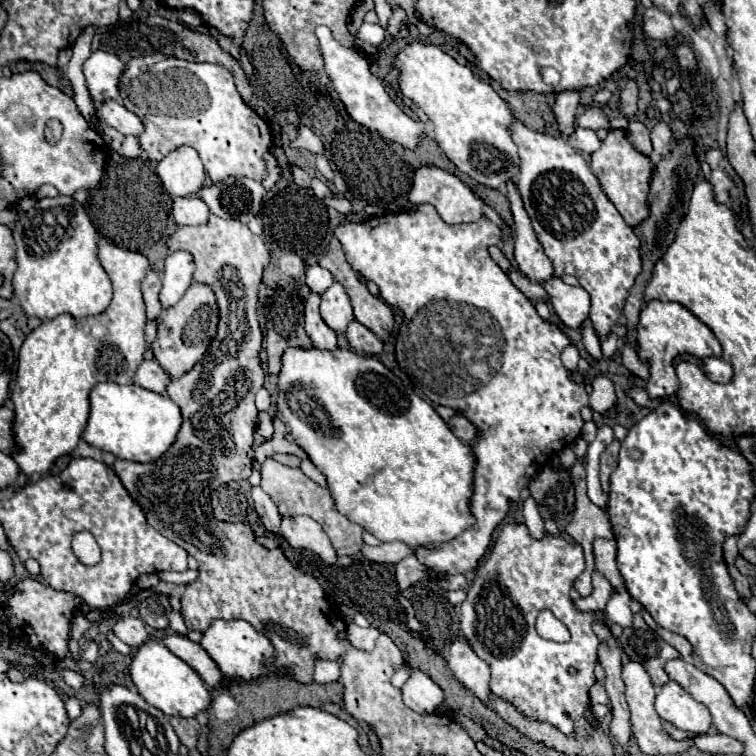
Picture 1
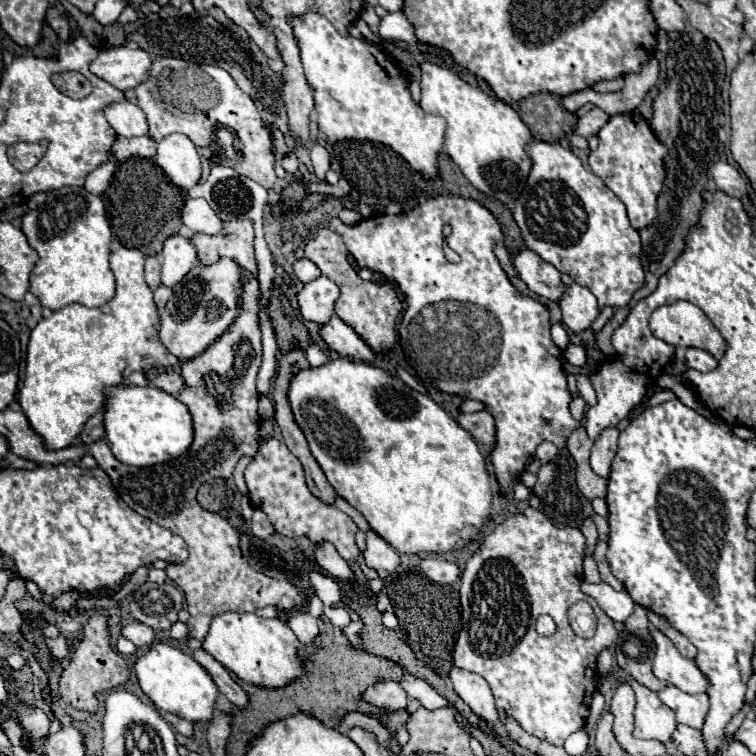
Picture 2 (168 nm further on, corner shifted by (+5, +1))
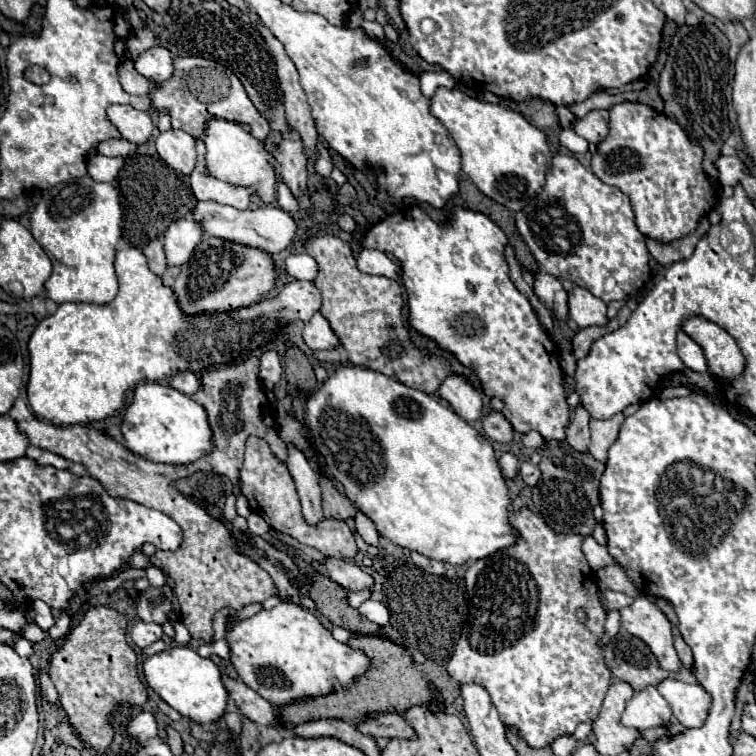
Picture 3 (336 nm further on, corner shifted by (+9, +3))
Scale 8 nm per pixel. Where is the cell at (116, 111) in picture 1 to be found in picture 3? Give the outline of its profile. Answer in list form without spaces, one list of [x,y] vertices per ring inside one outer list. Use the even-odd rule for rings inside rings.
[[[109,106],[107,108],[107,118],[117,126],[121,136],[133,144],[145,144],[153,132],[153,118],[149,112],[135,110],[133,106]]]

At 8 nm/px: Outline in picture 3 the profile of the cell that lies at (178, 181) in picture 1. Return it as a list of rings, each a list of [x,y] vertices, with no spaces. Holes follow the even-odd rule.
[[[183,130],[161,132],[157,138],[157,152],[169,168],[183,176],[189,176],[195,168],[195,140]]]

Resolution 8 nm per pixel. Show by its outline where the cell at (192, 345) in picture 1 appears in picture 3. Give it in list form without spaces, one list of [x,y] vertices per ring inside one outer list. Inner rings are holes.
[[[205,236],[197,244],[193,258],[181,266],[181,274],[173,284],[173,294],[187,316],[235,312],[257,304],[265,294],[269,294],[275,286],[275,278],[275,266],[267,252]]]

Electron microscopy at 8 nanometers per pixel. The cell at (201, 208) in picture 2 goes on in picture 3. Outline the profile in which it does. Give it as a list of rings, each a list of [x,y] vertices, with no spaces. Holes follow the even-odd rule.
[[[197,202],[197,206],[193,208],[193,220],[201,224],[203,232],[215,238],[223,238],[241,246],[249,246],[249,248],[259,248],[259,250],[267,250],[271,254],[275,252],[283,252],[289,242],[295,236],[295,228],[297,224],[293,222],[293,218],[283,212],[281,208],[273,208],[273,206],[263,206],[257,210],[235,210],[233,206],[223,206],[217,202]]]

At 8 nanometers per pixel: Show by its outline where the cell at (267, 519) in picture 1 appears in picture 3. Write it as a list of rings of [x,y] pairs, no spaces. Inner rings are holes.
[[[255,512],[247,518],[247,522],[249,522],[249,530],[251,530],[253,534],[257,534],[257,536],[263,536],[263,534],[269,530],[269,524],[267,524],[259,514],[255,514]]]

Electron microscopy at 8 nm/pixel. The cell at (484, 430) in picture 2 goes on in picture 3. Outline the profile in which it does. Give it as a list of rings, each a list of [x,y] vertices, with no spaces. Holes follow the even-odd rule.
[[[491,412],[483,416],[481,426],[483,426],[483,434],[493,442],[511,442],[515,438],[511,424],[503,418],[501,412]]]

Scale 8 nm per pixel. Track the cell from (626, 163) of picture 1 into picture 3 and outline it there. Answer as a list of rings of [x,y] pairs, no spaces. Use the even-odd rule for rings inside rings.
[[[621,102],[609,110],[609,134],[591,158],[593,174],[629,196],[639,232],[673,242],[695,230],[697,220],[715,208],[717,184],[701,170],[703,150],[691,144],[681,126],[645,104]]]

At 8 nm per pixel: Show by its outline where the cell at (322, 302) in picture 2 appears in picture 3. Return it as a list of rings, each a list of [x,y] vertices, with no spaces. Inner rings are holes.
[[[125,248],[115,254],[115,272],[119,278],[119,292],[109,304],[85,304],[85,302],[65,302],[59,304],[57,312],[43,318],[29,340],[29,360],[31,372],[27,382],[29,408],[53,426],[71,424],[91,424],[113,416],[129,388],[139,382],[157,382],[169,378],[177,372],[203,372],[213,364],[233,362],[241,352],[255,352],[265,346],[275,330],[287,322],[303,320],[309,322],[311,316],[321,308],[321,290],[313,282],[289,282],[275,298],[257,302],[235,314],[199,314],[193,318],[183,318],[179,304],[175,302],[173,290],[161,284],[161,278],[151,274],[147,268],[147,258],[137,248]]]

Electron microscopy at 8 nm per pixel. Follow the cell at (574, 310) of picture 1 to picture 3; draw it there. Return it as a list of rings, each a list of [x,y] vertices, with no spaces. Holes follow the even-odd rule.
[[[575,286],[569,292],[569,318],[579,326],[603,326],[607,322],[607,304],[601,298],[595,298],[589,290]]]

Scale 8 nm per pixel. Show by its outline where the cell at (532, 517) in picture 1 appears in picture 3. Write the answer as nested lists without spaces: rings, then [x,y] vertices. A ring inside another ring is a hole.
[[[505,452],[499,458],[499,464],[501,464],[501,472],[503,472],[505,480],[515,480],[517,478],[517,474],[519,474],[519,462],[517,462],[517,458],[511,452]]]

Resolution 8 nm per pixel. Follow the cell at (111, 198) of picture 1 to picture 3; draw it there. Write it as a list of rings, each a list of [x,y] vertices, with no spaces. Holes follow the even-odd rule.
[[[129,156],[119,170],[117,188],[121,190],[123,206],[123,240],[135,248],[147,246],[147,242],[161,238],[167,226],[179,218],[185,218],[195,208],[195,196],[187,182],[175,174],[165,162],[151,156]]]

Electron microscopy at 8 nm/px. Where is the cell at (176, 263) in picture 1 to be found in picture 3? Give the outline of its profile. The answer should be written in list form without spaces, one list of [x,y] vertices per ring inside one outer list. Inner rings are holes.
[[[181,218],[171,222],[169,230],[163,236],[163,248],[165,248],[165,258],[169,266],[181,266],[187,262],[187,258],[193,254],[195,246],[201,240],[201,226],[193,220]]]

